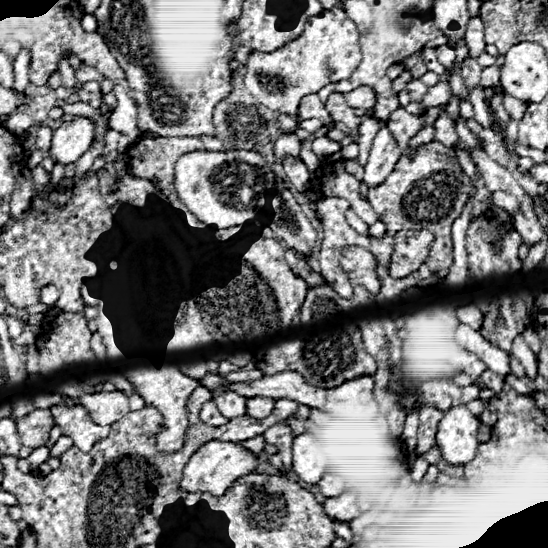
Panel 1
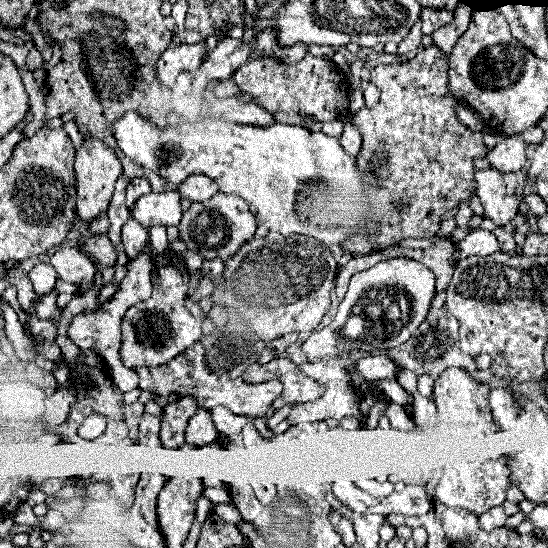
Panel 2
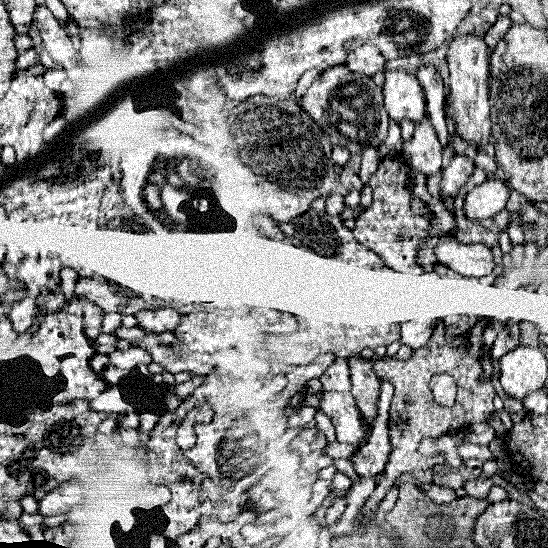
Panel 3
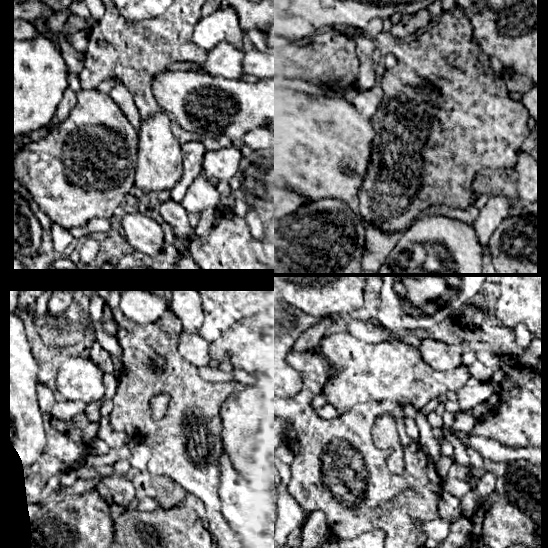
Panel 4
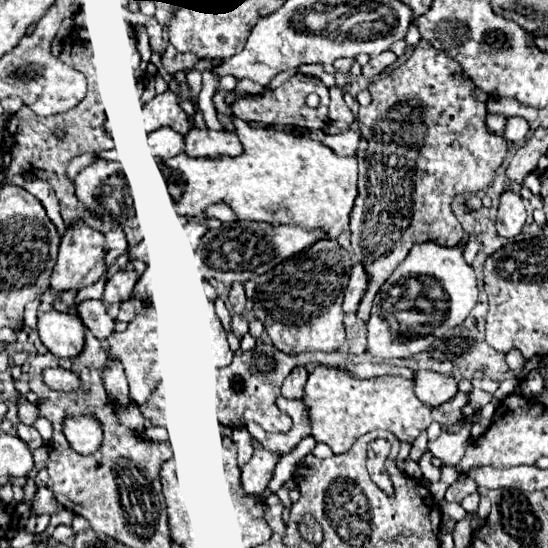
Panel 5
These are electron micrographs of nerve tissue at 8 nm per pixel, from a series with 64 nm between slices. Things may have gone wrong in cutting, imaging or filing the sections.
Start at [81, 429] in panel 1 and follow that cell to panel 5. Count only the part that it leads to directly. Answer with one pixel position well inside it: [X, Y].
[162, 110]

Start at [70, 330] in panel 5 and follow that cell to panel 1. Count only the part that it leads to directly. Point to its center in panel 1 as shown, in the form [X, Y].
[311, 458]

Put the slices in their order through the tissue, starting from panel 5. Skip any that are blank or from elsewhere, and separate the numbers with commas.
5, 4, 3, 2, 1

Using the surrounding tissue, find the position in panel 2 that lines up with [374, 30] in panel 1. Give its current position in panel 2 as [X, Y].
[463, 528]

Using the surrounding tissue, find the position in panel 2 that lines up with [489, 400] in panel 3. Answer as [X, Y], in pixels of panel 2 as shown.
[45, 427]

